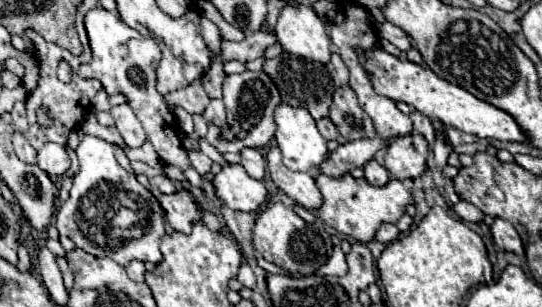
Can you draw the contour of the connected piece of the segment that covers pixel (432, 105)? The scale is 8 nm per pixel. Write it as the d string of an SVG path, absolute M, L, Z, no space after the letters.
M376 48L374 52L364 52L362 66L368 70L372 86L376 90L376 94L380 94L380 96L386 96L394 102L406 102L408 106L414 106L418 112L422 112L428 118L436 118L446 126L458 128L462 132L468 132L468 134L474 134L480 138L526 142L526 136L522 136L522 130L518 128L518 124L514 124L514 118L510 114L478 100L464 88L442 80L430 68L424 68L410 60L404 62L404 60L384 52L382 48Z

